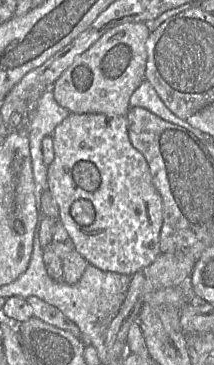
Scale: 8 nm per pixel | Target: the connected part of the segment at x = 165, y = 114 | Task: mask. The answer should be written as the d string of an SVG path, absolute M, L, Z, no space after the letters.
M144 79L141 85L133 92L130 98L130 107L144 108L161 119L181 126L188 131L194 129L186 120L177 117L163 103L151 83Z

